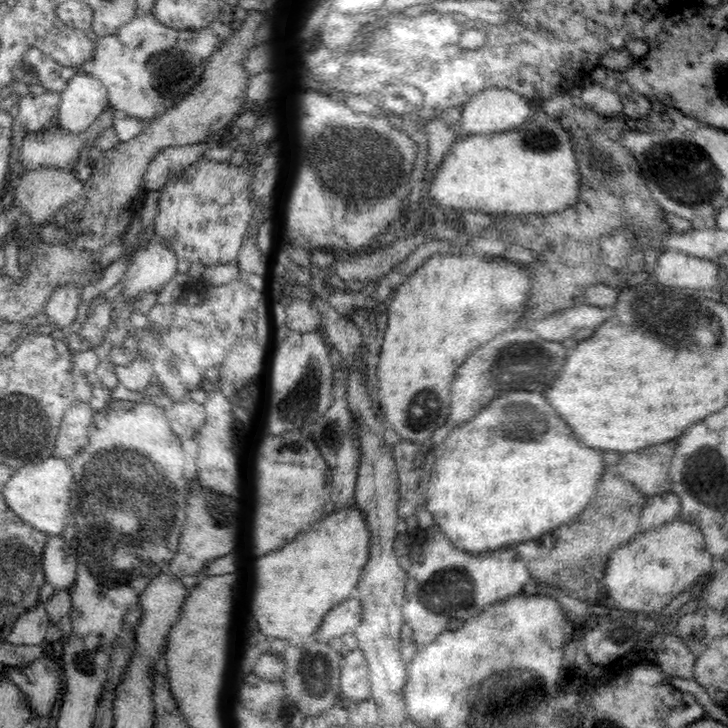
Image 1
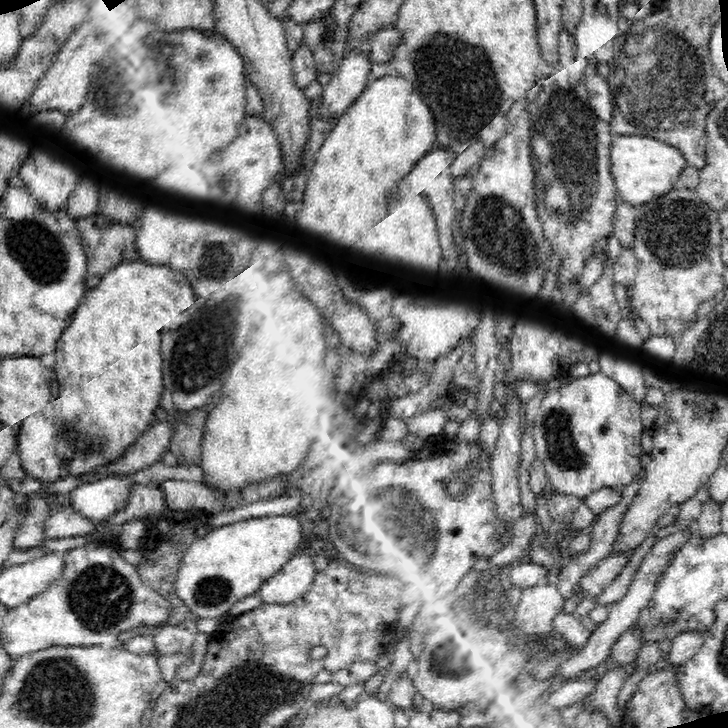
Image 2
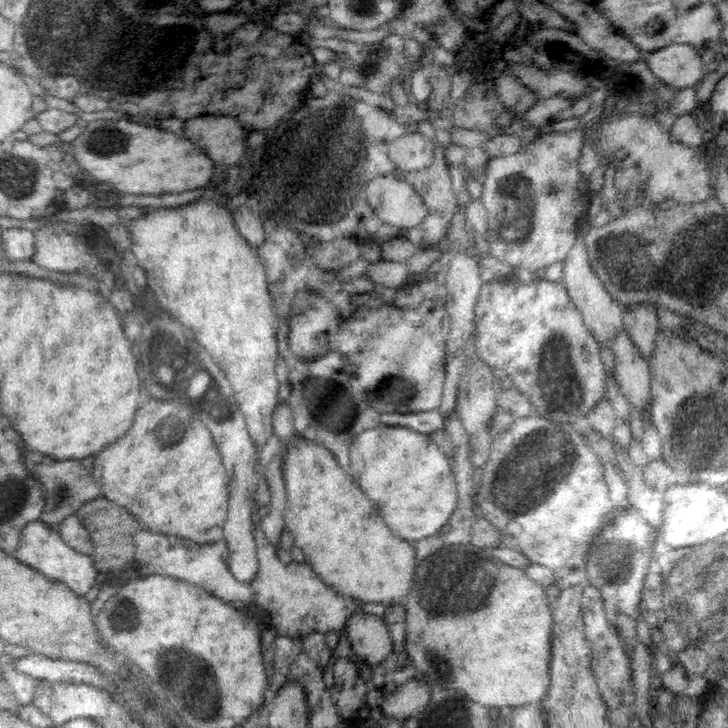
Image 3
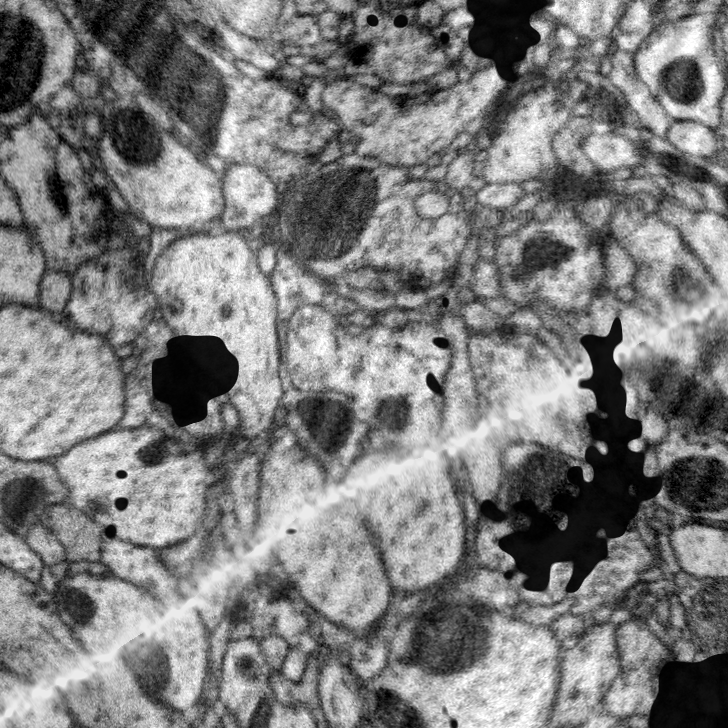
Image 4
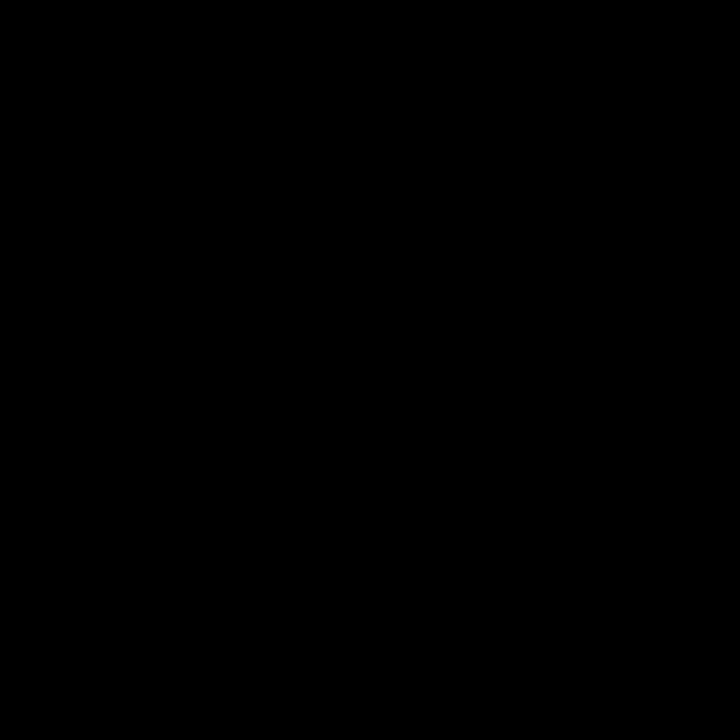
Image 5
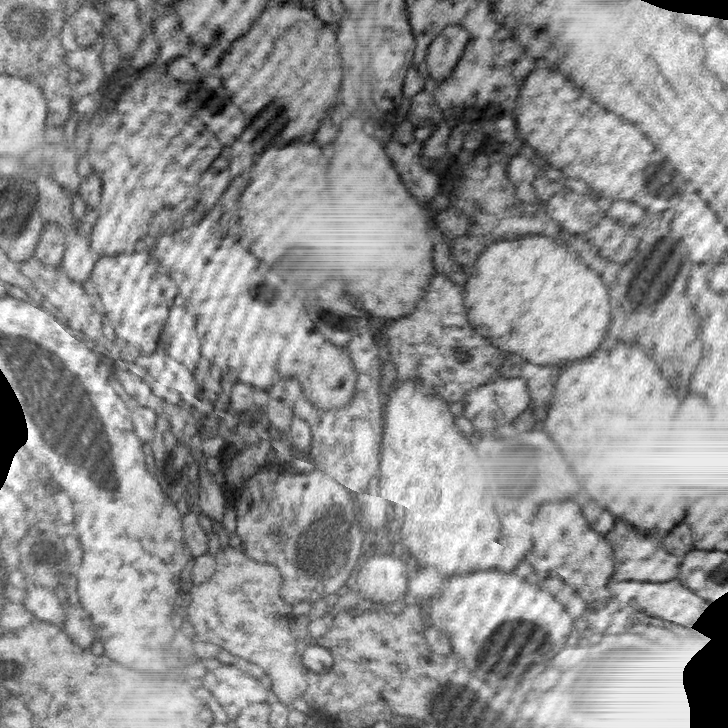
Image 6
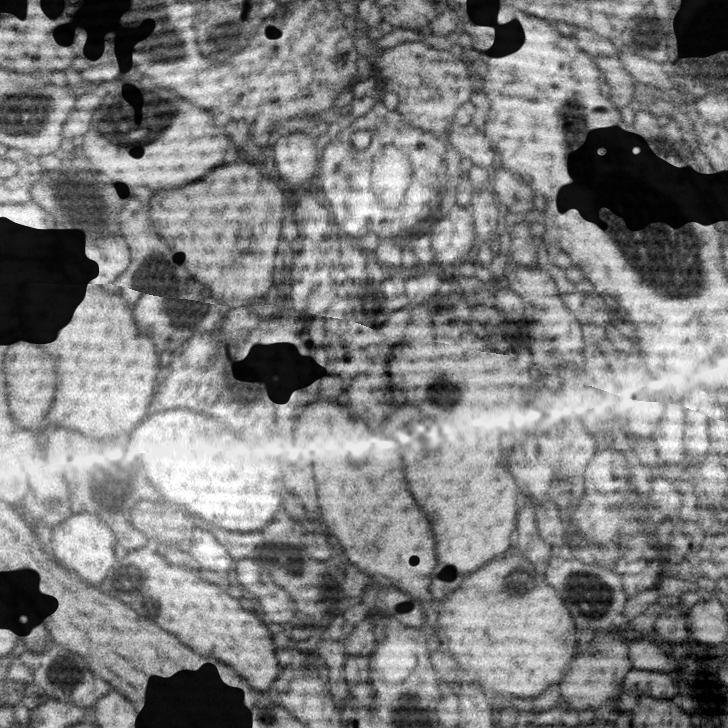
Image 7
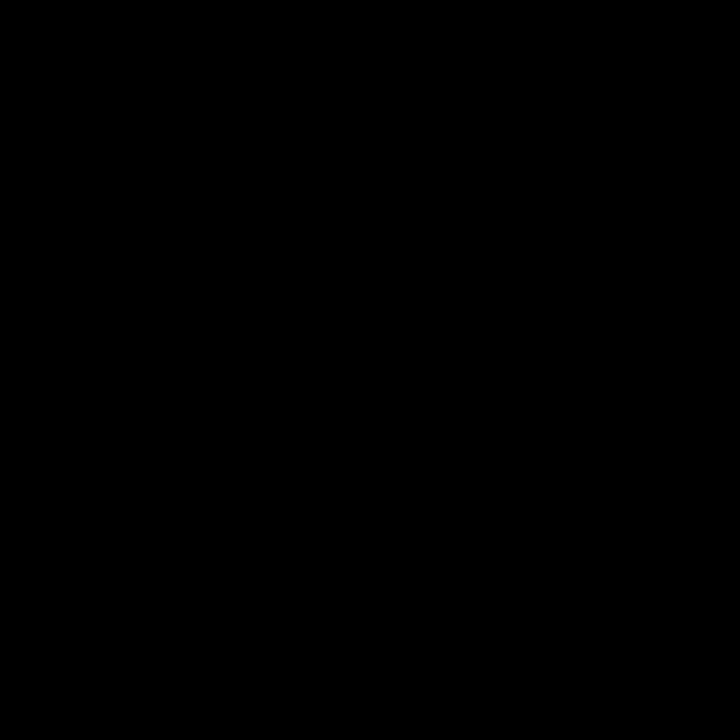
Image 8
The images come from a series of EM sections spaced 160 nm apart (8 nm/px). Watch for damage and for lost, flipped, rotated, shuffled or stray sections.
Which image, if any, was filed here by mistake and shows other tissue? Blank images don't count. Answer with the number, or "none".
none

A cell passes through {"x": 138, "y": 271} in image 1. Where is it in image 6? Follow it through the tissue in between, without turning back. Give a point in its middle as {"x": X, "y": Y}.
{"x": 78, "y": 259}

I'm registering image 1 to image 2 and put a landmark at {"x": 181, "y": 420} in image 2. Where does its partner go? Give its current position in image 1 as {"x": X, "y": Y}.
{"x": 561, "y": 319}

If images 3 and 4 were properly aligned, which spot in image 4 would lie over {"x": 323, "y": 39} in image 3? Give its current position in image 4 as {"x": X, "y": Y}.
{"x": 348, "y": 110}

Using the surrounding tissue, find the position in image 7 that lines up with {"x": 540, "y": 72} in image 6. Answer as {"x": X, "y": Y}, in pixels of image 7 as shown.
{"x": 274, "y": 695}

